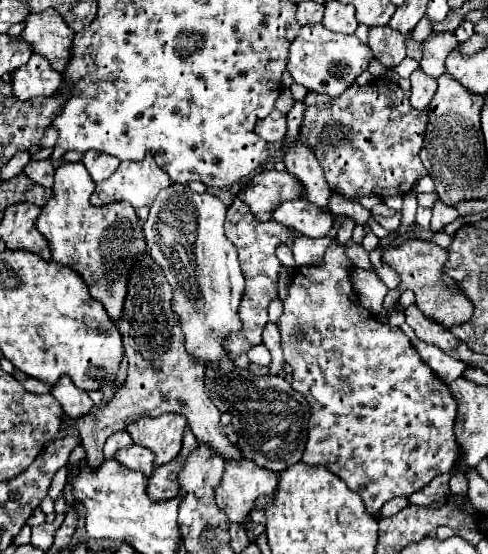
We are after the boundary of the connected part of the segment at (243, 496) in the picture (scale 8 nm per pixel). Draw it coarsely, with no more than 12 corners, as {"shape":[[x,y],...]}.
{"shape":[[251,460],[225,466],[217,506],[243,524],[277,474]]}

